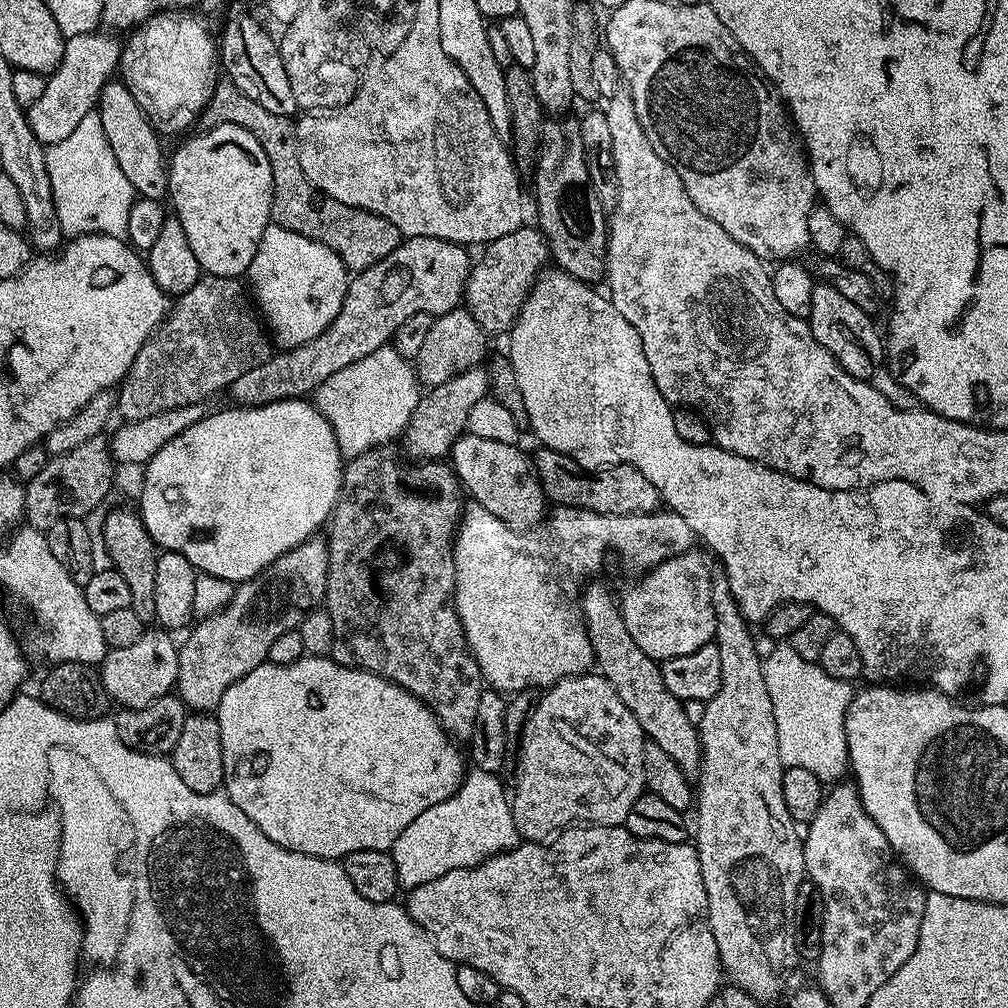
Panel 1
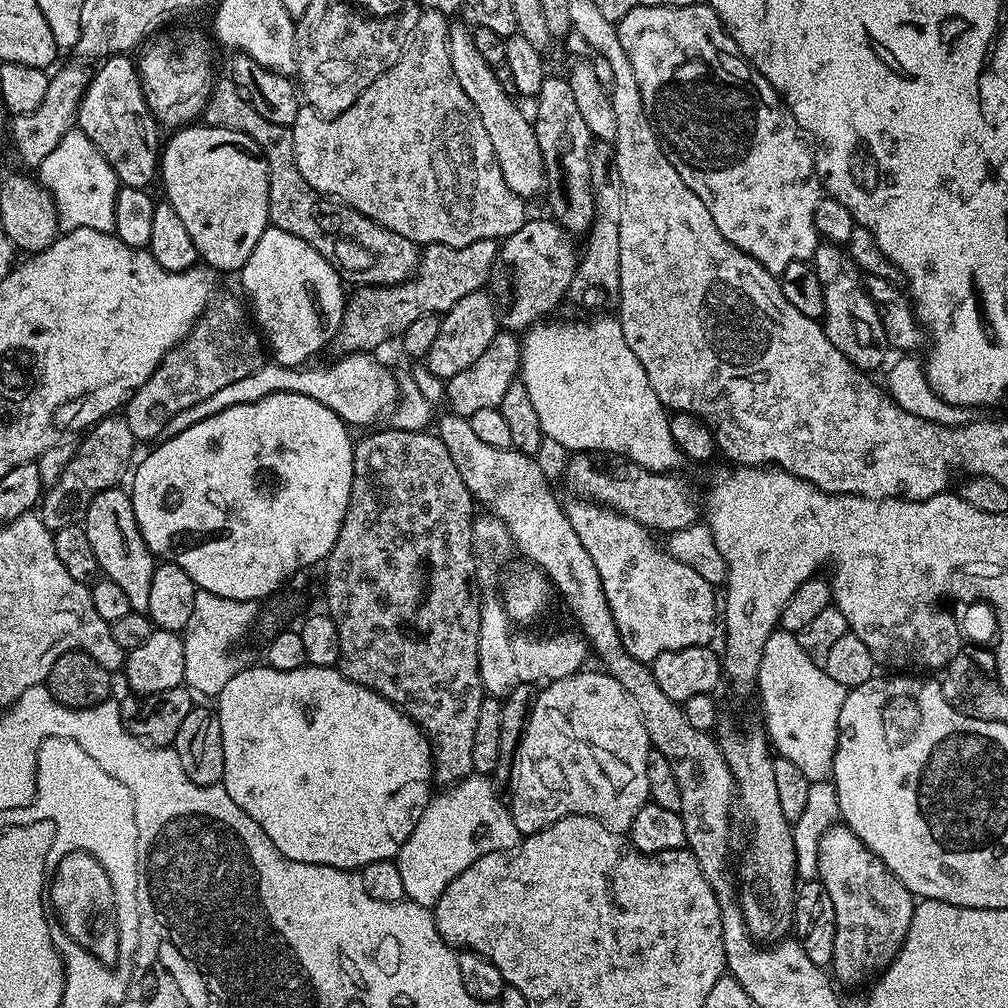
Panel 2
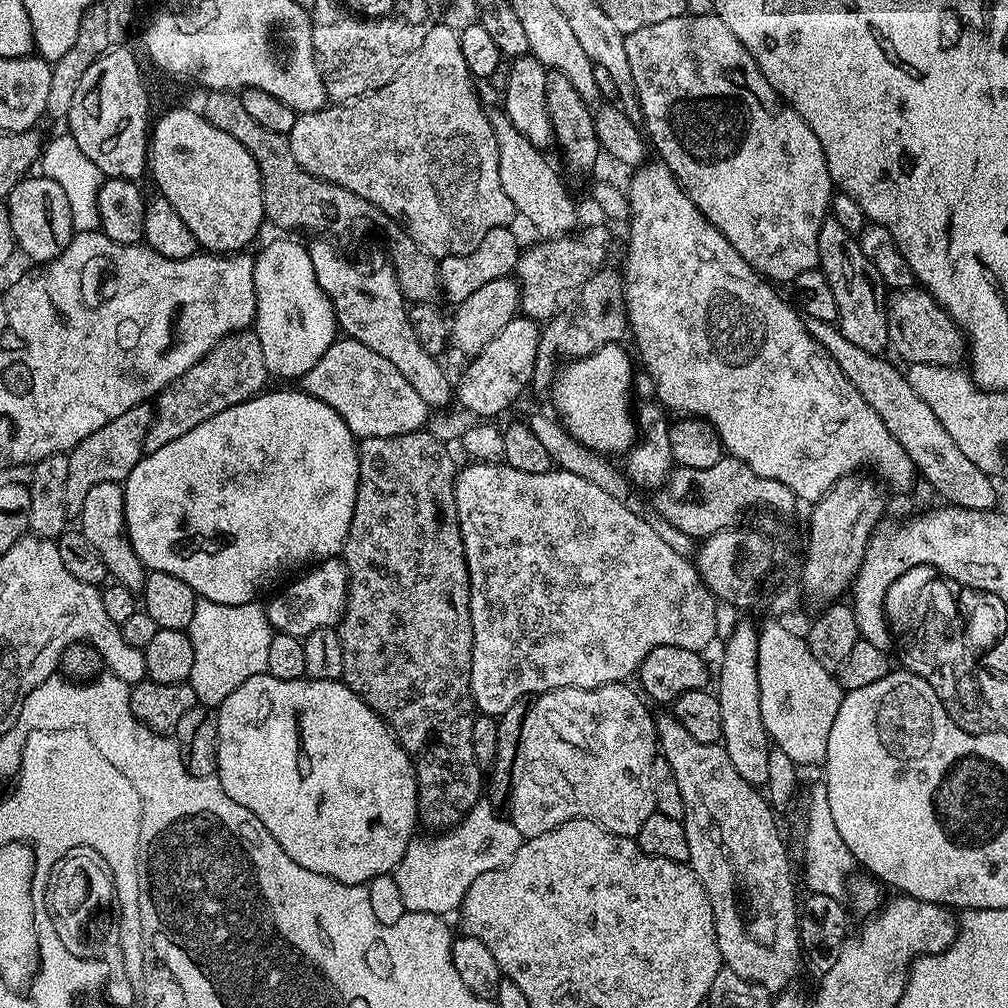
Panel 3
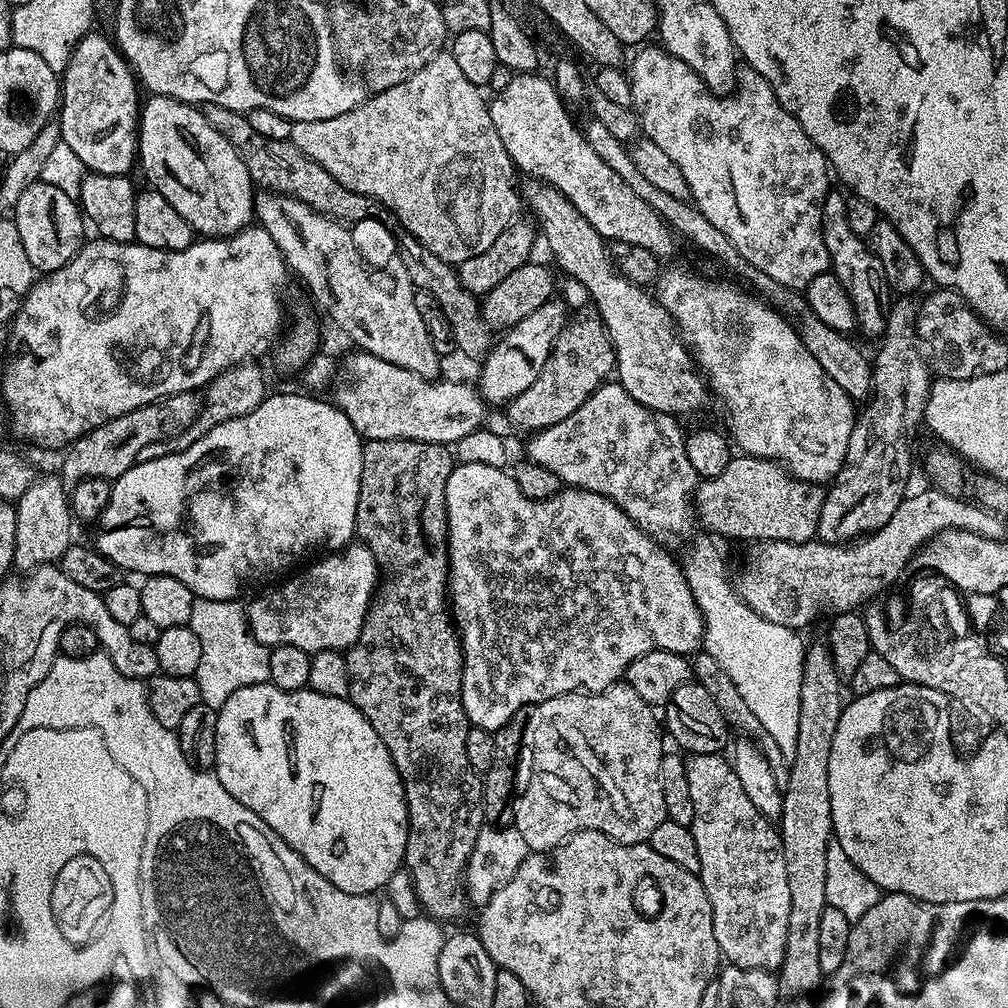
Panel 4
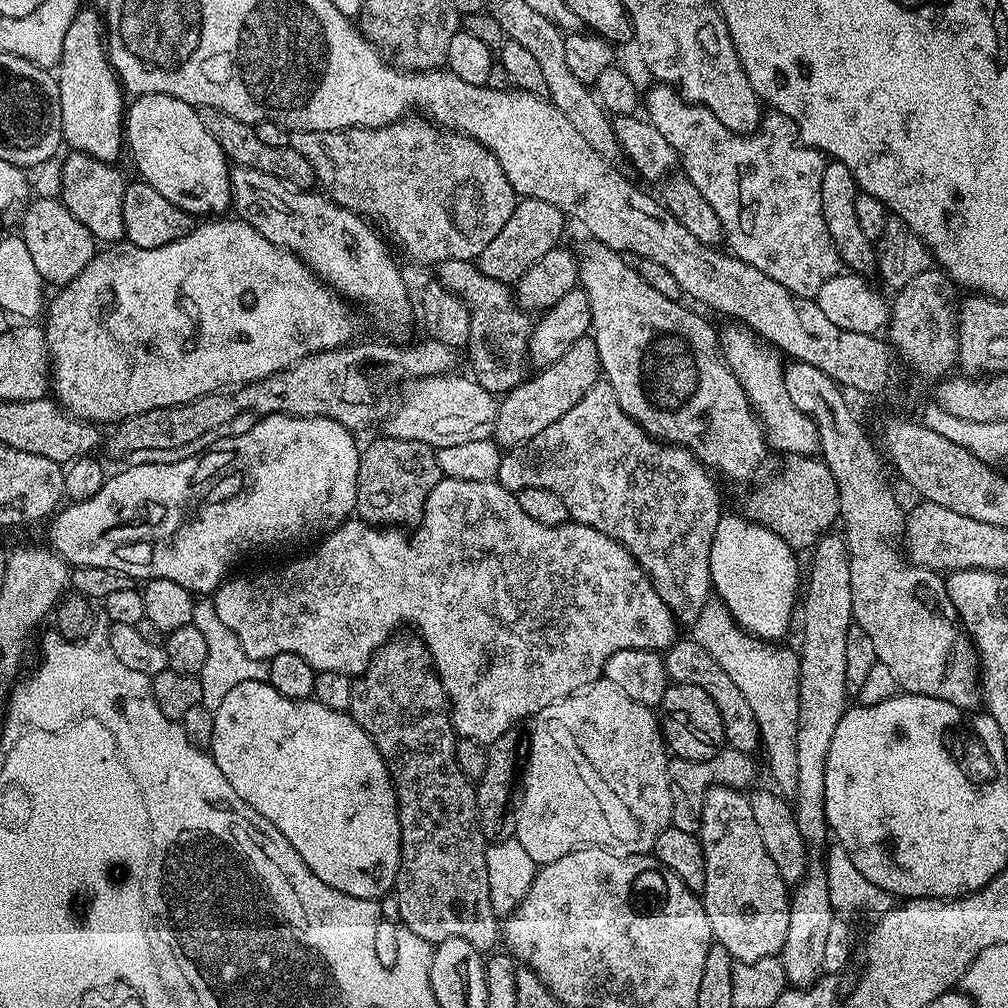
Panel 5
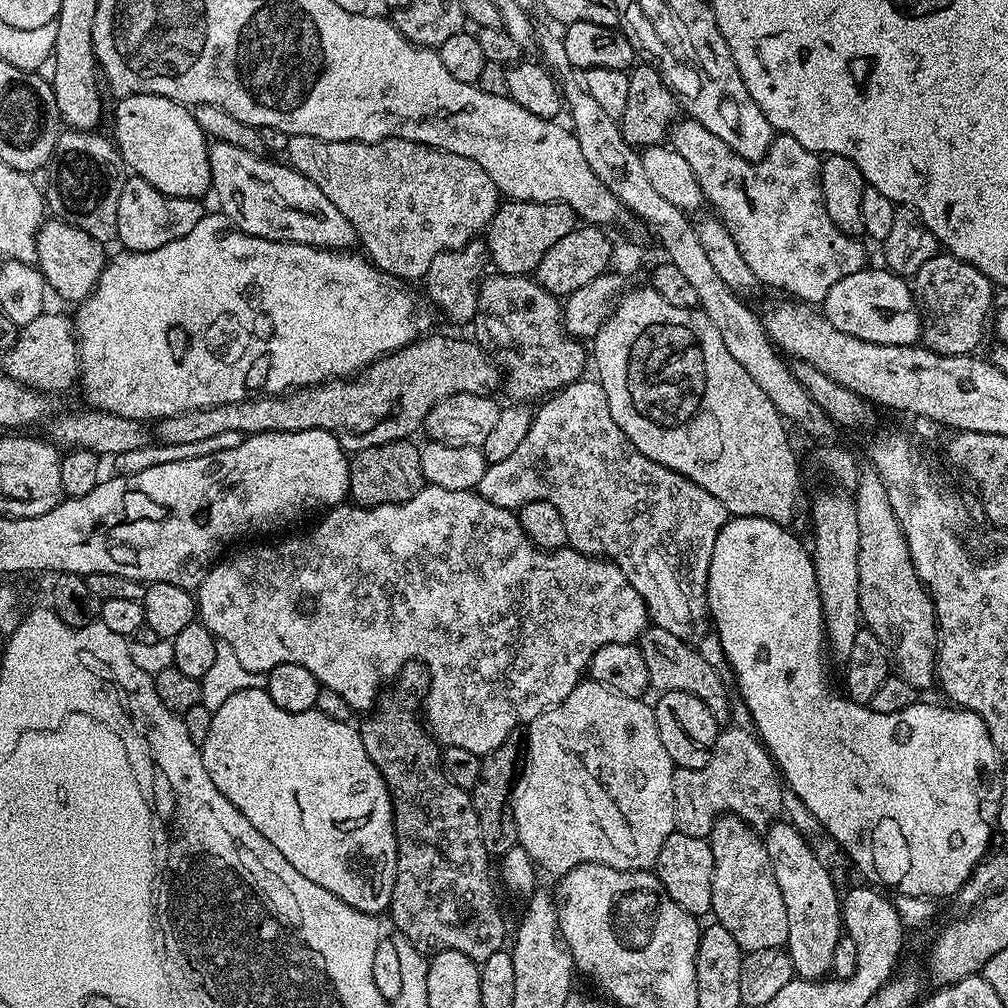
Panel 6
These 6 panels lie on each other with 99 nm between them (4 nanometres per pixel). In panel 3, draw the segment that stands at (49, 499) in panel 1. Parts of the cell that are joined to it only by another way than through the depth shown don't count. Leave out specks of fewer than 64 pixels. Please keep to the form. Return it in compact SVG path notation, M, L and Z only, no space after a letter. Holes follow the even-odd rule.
M145 402L126 410L126 414L106 422L102 430L94 430L78 446L67 453L70 474L68 475L68 485L66 486L66 500L68 501L69 513L79 514L82 510L82 498L93 486L98 486L98 482L121 483L134 470L134 466L139 462L141 456L145 455L144 439L148 433L148 428L152 424L154 408L151 403Z

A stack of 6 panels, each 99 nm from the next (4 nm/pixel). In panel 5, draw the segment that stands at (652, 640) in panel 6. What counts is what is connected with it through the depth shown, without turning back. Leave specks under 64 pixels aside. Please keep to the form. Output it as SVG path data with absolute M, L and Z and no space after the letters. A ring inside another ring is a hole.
M677 639L676 643L667 649L664 664L668 667L669 681L702 686L702 690L706 690L706 694L710 694L710 698L714 698L714 706L718 706L718 714L722 714L724 743L727 747L749 754L761 751L758 718L754 718L754 710L750 710L750 702L746 702L746 694L742 694L742 690L738 690L738 686L731 680L730 674L726 674L726 670L722 670L722 666L718 666L718 662L714 662L711 654L697 640Z

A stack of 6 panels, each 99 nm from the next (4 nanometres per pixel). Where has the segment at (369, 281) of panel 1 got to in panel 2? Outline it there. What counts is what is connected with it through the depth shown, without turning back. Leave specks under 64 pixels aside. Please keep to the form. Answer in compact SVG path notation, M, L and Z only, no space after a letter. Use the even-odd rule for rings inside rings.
M479 240L470 242L470 246L455 248L454 246L442 246L441 244L430 244L423 249L420 262L416 265L416 271L412 277L402 284L393 284L391 286L360 286L355 289L356 292L347 297L344 305L343 320L340 323L339 330L333 340L333 347L337 348L337 353L347 354L350 352L375 353L375 348L380 348L392 335L403 334L414 322L416 316L425 314L443 314L449 312L466 294L474 294L481 291L489 283L492 267L496 261L498 251L497 241Z

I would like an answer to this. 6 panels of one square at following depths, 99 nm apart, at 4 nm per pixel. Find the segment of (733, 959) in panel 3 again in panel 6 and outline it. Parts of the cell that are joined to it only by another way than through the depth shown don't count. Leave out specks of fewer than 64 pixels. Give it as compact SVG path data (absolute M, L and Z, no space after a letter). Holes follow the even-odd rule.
M725 814L714 822L710 843L714 854L711 915L715 923L730 930L734 942L738 942L745 953L784 948L788 943L786 902L782 902L782 890L778 890L778 878L774 878L774 866L770 866L770 854L766 854L761 833L740 817Z

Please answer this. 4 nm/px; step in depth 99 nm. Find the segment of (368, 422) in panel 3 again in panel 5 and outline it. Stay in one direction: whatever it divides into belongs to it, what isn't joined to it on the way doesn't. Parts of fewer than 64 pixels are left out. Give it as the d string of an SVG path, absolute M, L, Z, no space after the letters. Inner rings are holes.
M471 375L421 376L407 385L396 413L388 420L387 435L426 442L434 449L459 446L462 442L487 440L495 430L498 400Z

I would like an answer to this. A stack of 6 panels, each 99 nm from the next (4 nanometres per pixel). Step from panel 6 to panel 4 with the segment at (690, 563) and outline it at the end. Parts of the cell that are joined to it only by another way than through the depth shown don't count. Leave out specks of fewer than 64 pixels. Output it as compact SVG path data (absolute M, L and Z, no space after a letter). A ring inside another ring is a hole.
M605 382L596 388L590 396L586 398L586 402L582 402L582 406L578 406L578 410L574 410L574 414L570 414L570 418L563 418L560 422L555 422L549 428L537 431L532 441L528 444L527 459L533 464L537 464L539 468L550 470L550 474L554 474L560 480L561 485L569 488L581 488L583 492L593 492L594 494L602 494L606 498L616 503L625 514L637 524L648 536L664 546L673 546L680 540L680 536L687 537L693 531L692 520L694 524L694 497L696 494L696 486L698 477L694 467L690 466L690 461L686 456L686 432L680 429L681 421L675 416L671 416L669 412L655 412L646 406L642 406L642 402L638 402L634 398L630 398L630 394L626 394L626 390L618 382Z

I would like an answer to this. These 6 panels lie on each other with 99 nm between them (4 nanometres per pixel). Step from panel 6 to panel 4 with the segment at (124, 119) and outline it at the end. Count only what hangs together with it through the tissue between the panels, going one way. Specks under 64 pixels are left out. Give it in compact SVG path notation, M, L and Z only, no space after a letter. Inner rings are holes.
M149 95L143 101L138 117L138 164L139 167L144 167L144 176L152 183L149 185L154 191L162 194L162 198L166 198L166 202L170 202L170 206L174 206L174 210L178 210L178 214L182 214L182 218L186 218L186 222L190 222L193 233L204 238L227 238L236 232L241 232L242 229L253 223L254 185L246 170L246 162L242 162L242 158L236 153L234 146L230 146L230 142L226 142L226 138L222 138L222 134L218 134L218 130L214 130L214 126L210 126L210 122L206 122L204 113L199 107L183 104L181 100L175 100L169 96Z

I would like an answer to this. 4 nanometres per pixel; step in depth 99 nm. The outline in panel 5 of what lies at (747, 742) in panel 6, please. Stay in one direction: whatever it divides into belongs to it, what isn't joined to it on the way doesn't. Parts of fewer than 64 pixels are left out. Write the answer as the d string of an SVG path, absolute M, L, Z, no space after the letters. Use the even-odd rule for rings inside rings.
M727 746L720 749L717 756L709 760L681 760L669 759L668 777L670 778L670 798L672 799L671 827L686 830L693 834L700 831L702 818L702 802L704 793L713 786L731 786L737 790L743 789L743 784L748 784L756 776L756 764L751 755L739 752Z

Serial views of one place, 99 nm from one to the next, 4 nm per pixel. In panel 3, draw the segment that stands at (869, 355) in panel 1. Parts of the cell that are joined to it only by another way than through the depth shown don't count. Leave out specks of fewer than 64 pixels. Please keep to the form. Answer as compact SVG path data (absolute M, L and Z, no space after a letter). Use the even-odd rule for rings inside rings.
M825 218L818 234L818 250L820 263L826 282L830 282L830 290L834 290L834 302L838 302L836 319L838 327L854 346L867 352L883 353L889 347L888 343L888 309L876 297L876 287L881 287L882 281L878 270L870 266L870 258L862 254L860 241L851 236L837 220Z

